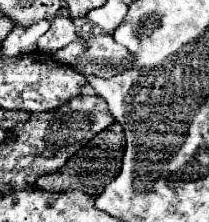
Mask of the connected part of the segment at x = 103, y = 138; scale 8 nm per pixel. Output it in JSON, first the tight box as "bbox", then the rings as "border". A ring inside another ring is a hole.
{"bbox":[35,122,125,196],"border":[[[115,122],[111,126],[111,130],[97,134],[77,154],[73,154],[61,170],[37,178],[35,186],[43,188],[43,190],[81,190],[85,194],[97,196],[119,174],[123,150],[125,150],[125,134],[123,134],[123,128]]]}

